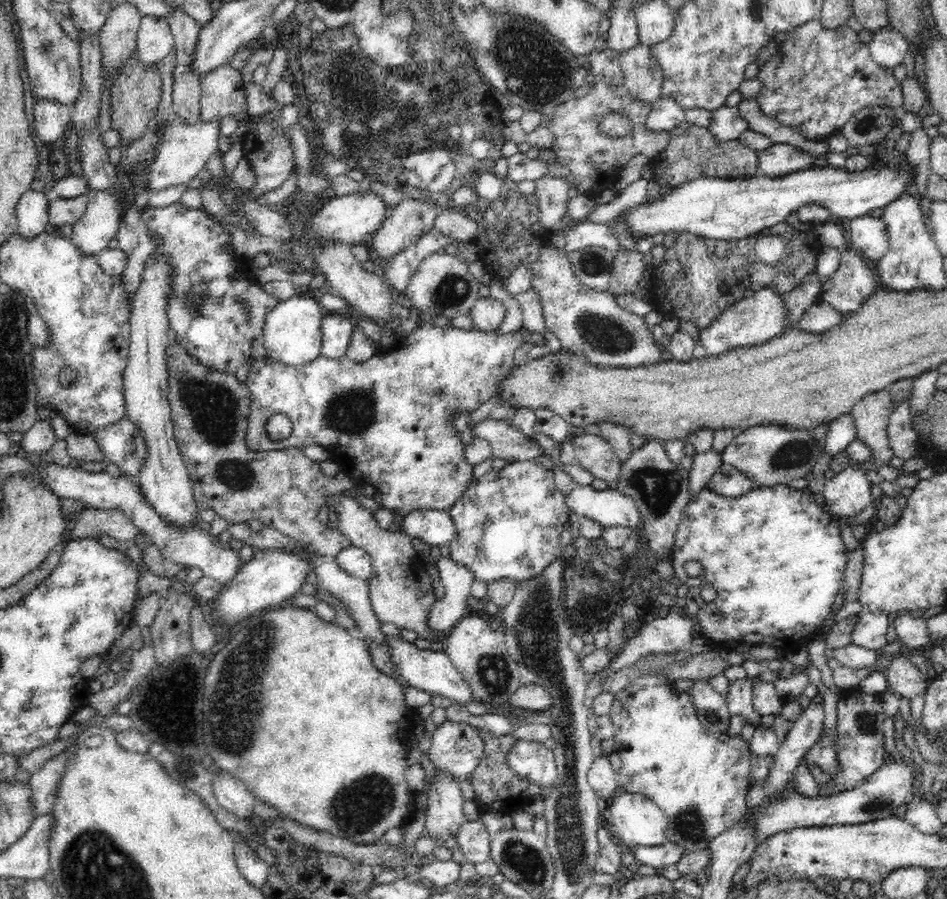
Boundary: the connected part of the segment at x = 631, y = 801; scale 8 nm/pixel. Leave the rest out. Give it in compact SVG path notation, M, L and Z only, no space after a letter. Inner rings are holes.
M619 791L610 799L607 811L604 813L612 827L612 831L624 843L642 847L658 846L666 841L667 822L664 811L654 803L653 799L640 793Z

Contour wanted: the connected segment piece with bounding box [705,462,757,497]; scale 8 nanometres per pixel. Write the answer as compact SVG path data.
M723 462L709 479L705 488L713 489L714 492L720 493L722 496L738 497L744 496L757 487L745 473Z

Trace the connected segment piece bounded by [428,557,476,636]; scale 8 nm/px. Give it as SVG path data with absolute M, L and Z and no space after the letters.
M450 557L436 561L439 576L446 593L430 611L428 627L441 636L446 635L466 614L468 599L471 598L474 573Z

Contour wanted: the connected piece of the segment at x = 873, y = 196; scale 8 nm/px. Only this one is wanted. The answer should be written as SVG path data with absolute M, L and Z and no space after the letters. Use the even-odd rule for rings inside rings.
M822 166L801 170L780 177L752 177L723 180L698 178L681 187L674 187L666 196L648 204L630 207L623 215L626 228L635 240L652 237L658 232L692 233L714 240L746 238L760 230L782 222L804 205L818 205L830 210L840 222L868 215L871 210L884 208L908 194L908 172L900 168L870 168L846 172L844 169Z

